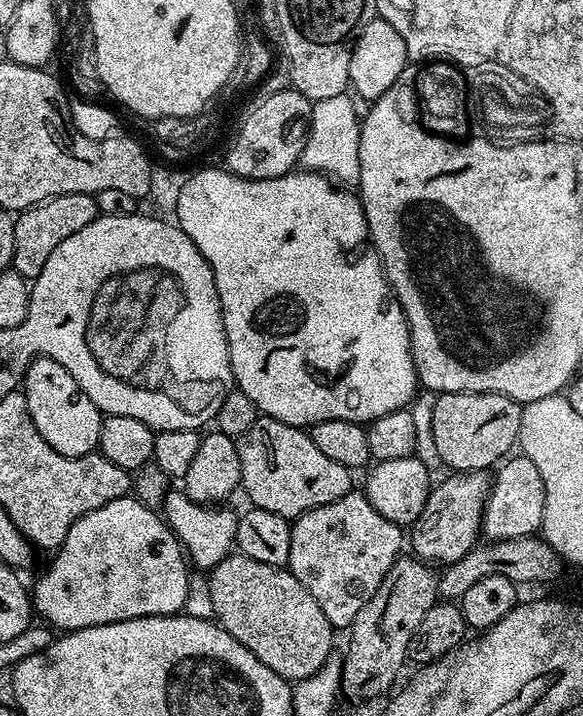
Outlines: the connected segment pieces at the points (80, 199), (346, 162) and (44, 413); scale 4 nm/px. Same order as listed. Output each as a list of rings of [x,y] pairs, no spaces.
[[[91,192],[78,194],[62,194],[52,196],[33,208],[26,208],[15,217],[12,229],[14,230],[14,254],[10,265],[11,271],[16,272],[25,280],[31,282],[46,266],[46,258],[70,238],[70,234],[78,234],[82,226],[90,226],[98,215],[95,195]]]
[[[348,94],[315,101],[304,152],[300,156],[300,164],[305,169],[323,172],[325,176],[344,186],[355,185],[360,179],[358,146],[362,116],[359,111],[356,113],[355,103],[357,104],[357,101]]]
[[[49,356],[36,357],[24,371],[22,391],[30,418],[34,418],[34,426],[38,426],[38,434],[42,434],[58,454],[89,456],[99,449],[102,413],[90,398],[86,398],[66,366],[54,362],[54,358]]]

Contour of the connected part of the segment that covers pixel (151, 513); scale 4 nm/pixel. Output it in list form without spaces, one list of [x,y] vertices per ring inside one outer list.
[[[129,494],[122,498],[114,498],[114,502],[106,502],[98,510],[90,510],[74,526],[70,526],[68,536],[64,543],[59,545],[56,557],[52,560],[48,572],[44,572],[36,580],[36,585],[31,585],[30,595],[32,597],[32,606],[37,617],[41,621],[47,622],[53,629],[63,630],[64,632],[77,632],[79,628],[89,628],[90,626],[102,626],[110,622],[122,622],[130,618],[142,618],[143,616],[175,616],[185,611],[184,603],[188,600],[188,568],[189,561],[186,559],[186,553],[177,540],[172,529],[168,527],[163,515],[155,508],[147,508],[142,501],[137,500],[135,495]]]

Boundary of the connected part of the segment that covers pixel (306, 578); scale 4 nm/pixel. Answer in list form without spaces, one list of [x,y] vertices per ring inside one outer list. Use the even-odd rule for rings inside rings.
[[[363,491],[347,492],[338,502],[318,506],[295,517],[290,534],[290,558],[287,569],[322,606],[322,614],[333,629],[347,629],[358,610],[370,602],[374,590],[382,586],[382,578],[394,566],[406,544],[401,525],[390,522],[370,506]]]

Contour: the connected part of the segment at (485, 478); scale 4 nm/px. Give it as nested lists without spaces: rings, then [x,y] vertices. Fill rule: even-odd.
[[[487,471],[457,472],[448,474],[441,484],[431,485],[426,506],[410,528],[410,548],[412,544],[411,551],[419,559],[433,566],[447,566],[476,547],[484,523],[484,505],[492,491],[493,477],[488,475]]]

